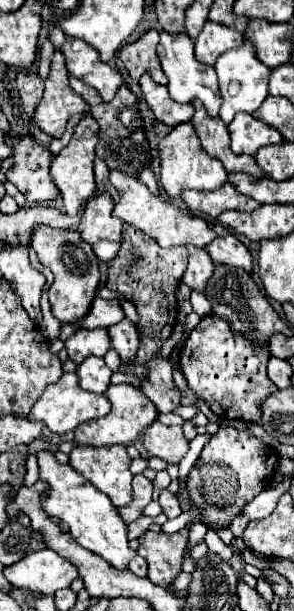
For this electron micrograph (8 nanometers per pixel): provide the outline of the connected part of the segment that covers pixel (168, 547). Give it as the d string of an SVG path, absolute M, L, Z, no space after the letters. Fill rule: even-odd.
M180 530L170 536L148 536L138 538L138 554L148 562L148 578L154 584L170 586L176 574L182 570L180 560L188 542L188 530Z

